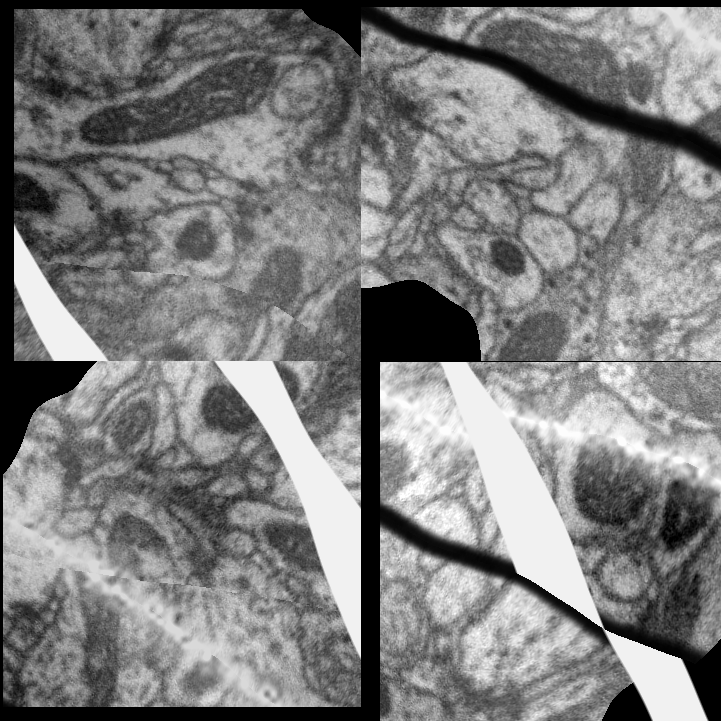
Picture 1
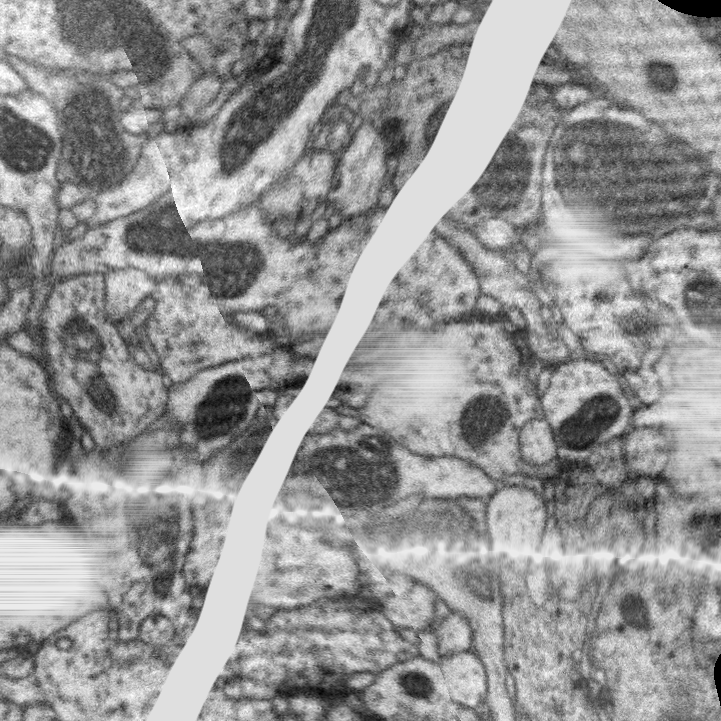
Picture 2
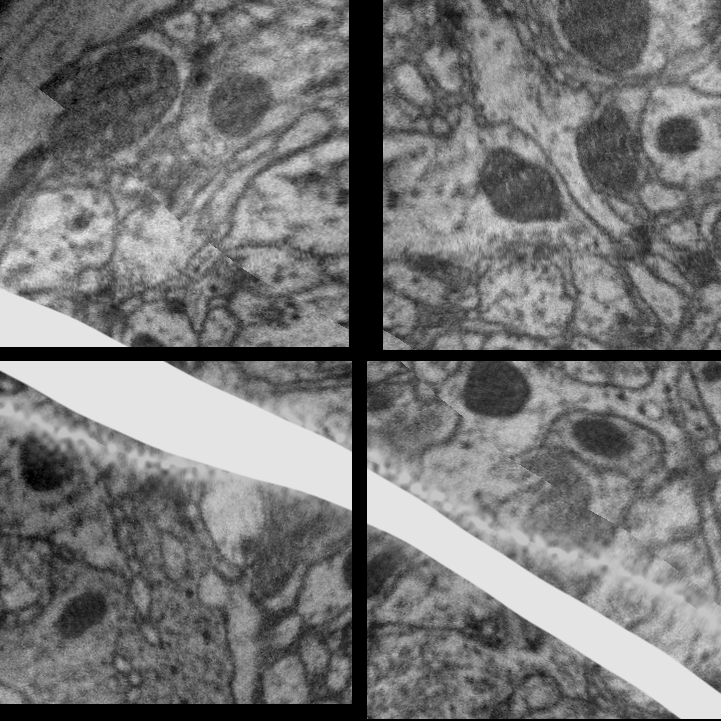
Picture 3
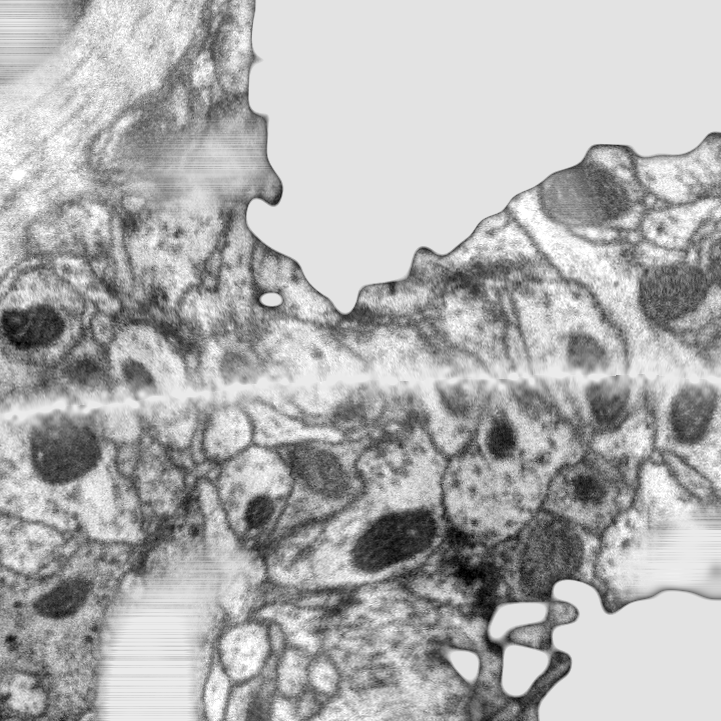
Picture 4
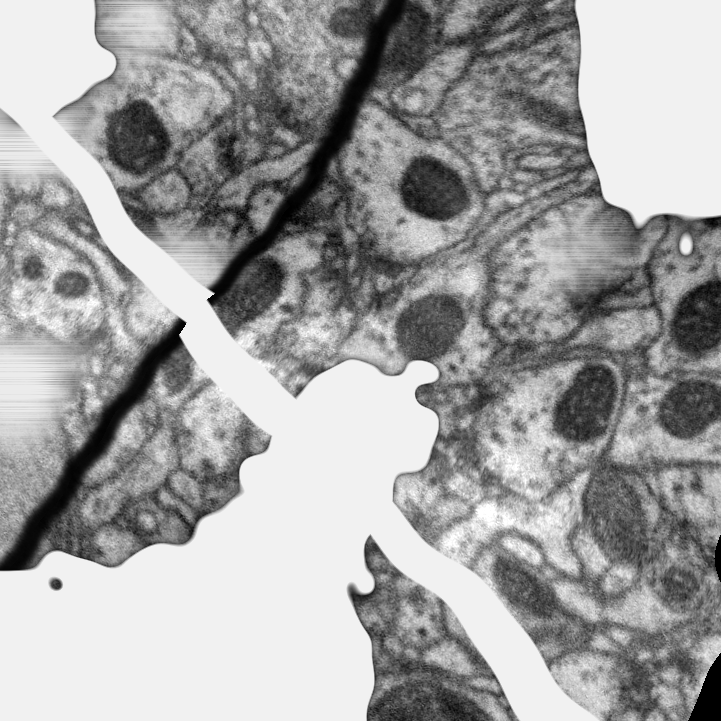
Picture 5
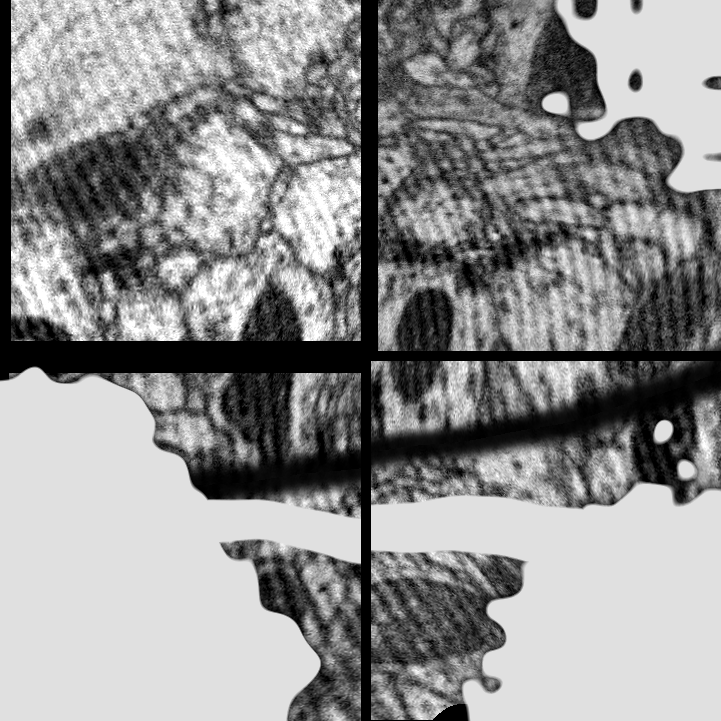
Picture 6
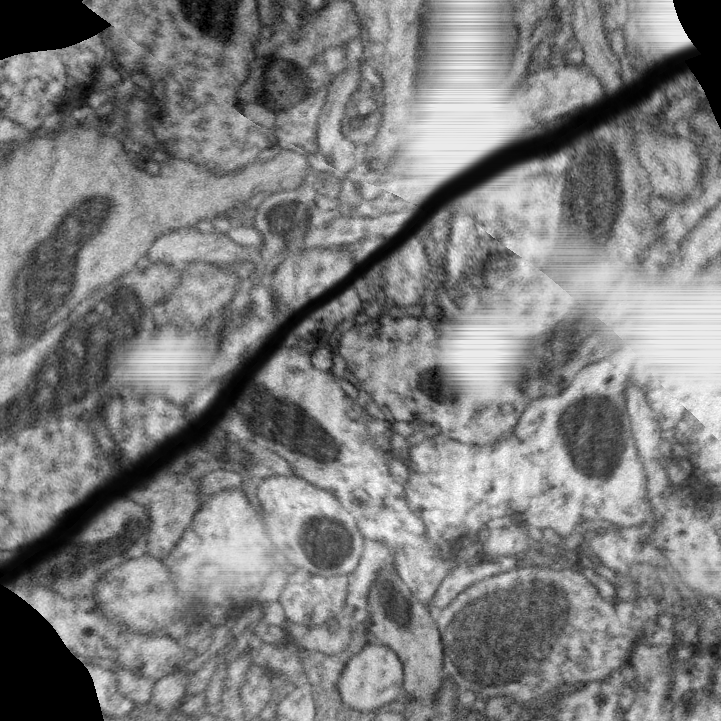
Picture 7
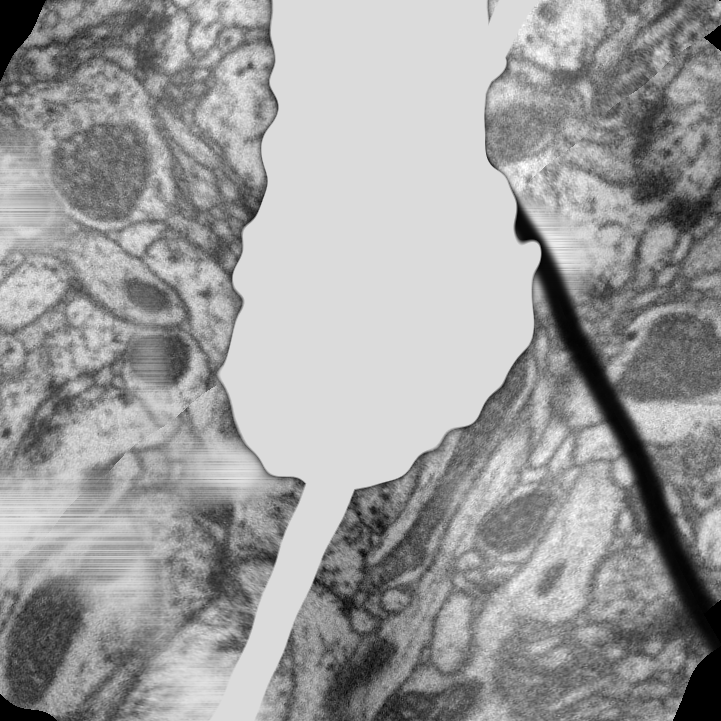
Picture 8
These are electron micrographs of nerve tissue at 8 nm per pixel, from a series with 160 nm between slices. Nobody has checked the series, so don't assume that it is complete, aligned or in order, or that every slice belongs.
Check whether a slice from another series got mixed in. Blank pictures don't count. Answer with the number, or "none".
none

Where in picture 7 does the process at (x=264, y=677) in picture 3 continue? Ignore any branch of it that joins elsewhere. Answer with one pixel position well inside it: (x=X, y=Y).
(x=375, y=678)

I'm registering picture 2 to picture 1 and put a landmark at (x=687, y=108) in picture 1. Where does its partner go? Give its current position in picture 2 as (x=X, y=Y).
(x=428, y=434)

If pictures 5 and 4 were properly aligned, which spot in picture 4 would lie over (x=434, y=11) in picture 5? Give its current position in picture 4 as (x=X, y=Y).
(x=273, y=711)

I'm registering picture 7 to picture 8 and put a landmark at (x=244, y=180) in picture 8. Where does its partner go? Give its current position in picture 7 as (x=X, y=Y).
(x=514, y=505)

